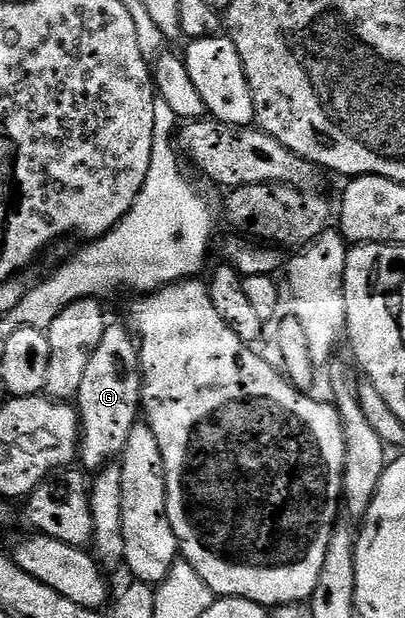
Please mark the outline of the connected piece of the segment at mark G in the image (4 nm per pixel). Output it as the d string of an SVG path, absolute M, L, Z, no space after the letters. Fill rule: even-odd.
M106 325L103 340L99 340L99 348L95 348L83 371L75 409L81 420L80 465L86 471L100 472L114 460L120 459L127 444L127 436L131 436L131 428L138 425L137 414L142 413L141 348L128 325Z

